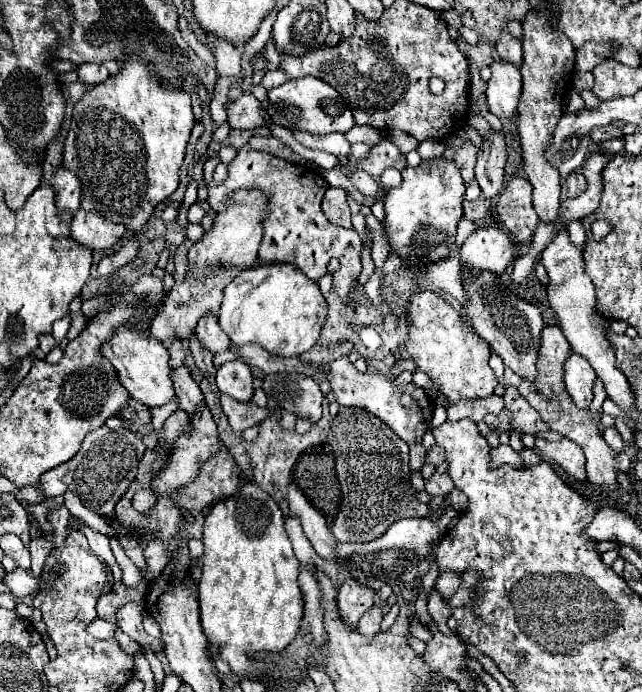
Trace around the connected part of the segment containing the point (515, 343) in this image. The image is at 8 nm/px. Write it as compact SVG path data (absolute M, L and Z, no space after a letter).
M463 272L463 286L469 298L465 312L471 318L471 324L475 326L479 336L491 344L491 348L501 356L507 368L511 368L523 380L535 382L537 352L541 346L541 332L545 328L541 312L529 302L515 298L501 282L501 278L491 272L483 272L479 278L469 278L469 274Z

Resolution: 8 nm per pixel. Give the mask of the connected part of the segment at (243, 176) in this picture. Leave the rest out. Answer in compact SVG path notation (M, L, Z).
M243 146L235 160L229 164L229 176L223 184L213 182L213 170L219 164L219 154L211 156L205 162L205 182L209 190L209 204L215 212L223 212L229 206L229 200L235 190L263 190L267 196L267 218L263 224L263 242L259 248L259 260L263 264L275 264L275 262L287 262L297 266L305 276L319 282L325 276L327 264L331 258L337 258L341 262L341 268L333 274L333 292L343 302L349 302L351 290L359 284L361 274L361 238L355 230L345 230L335 224L331 224L323 210L321 200L329 188L325 178L301 164L291 164L287 160L279 160L277 156L271 156L267 152L251 150L249 146Z

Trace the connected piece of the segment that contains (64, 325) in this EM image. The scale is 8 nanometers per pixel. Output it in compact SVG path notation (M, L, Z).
M67 316L67 318L61 318L61 320L57 320L55 324L53 324L53 338L57 340L57 342L61 342L65 336L67 336L67 330L69 330L69 322L71 322L71 318Z

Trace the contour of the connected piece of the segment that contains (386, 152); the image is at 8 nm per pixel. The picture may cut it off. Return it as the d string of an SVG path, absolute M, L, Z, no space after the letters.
M383 138L377 146L373 146L373 148L371 148L371 154L369 154L367 158L359 160L359 168L365 170L375 182L381 182L379 176L381 176L383 170L396 168L402 171L406 166L406 157L403 156L403 154L399 152L399 148L397 148L391 140L387 140L387 138Z

